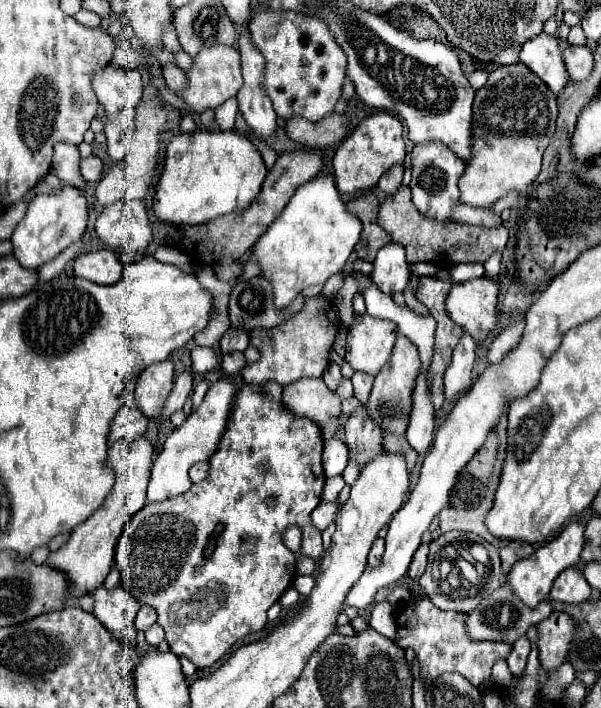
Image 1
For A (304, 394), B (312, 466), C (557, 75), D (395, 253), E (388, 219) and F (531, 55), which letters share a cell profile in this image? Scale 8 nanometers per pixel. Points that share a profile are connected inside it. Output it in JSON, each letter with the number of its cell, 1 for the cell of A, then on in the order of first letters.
{"A":1,"B":2,"C":3,"D":4,"E":5,"F":3}

